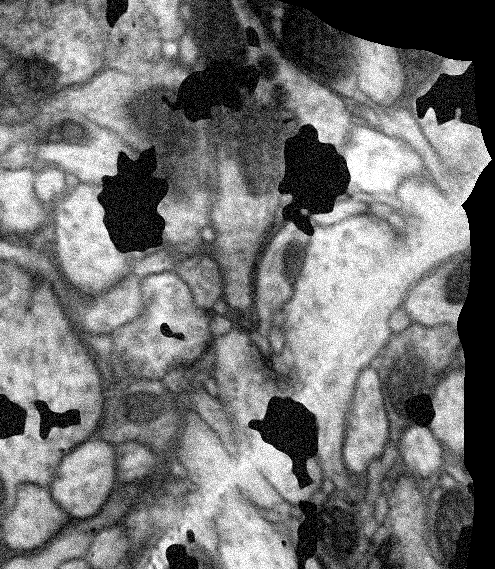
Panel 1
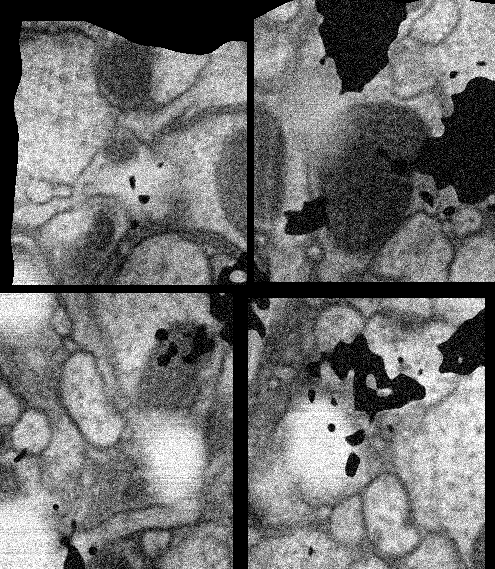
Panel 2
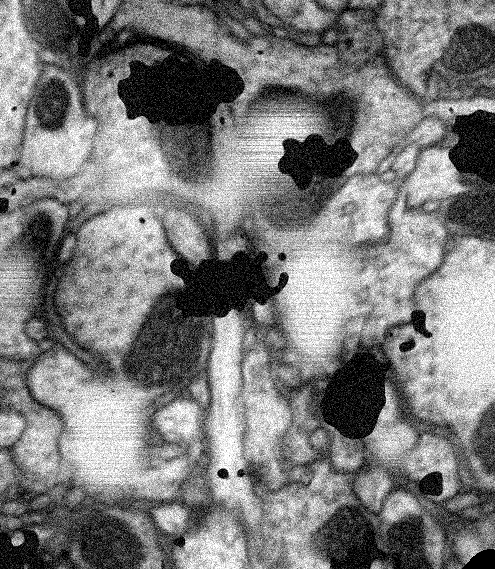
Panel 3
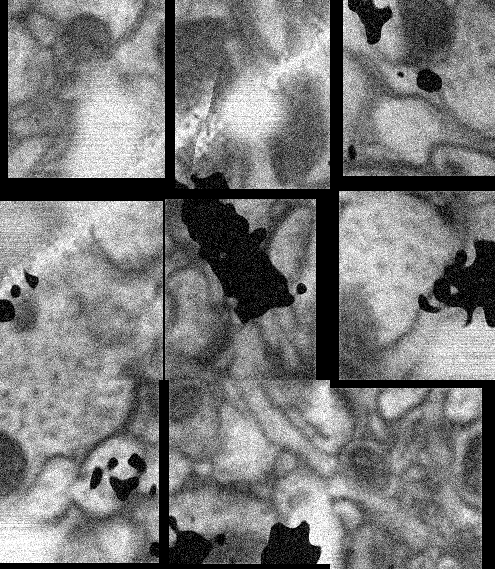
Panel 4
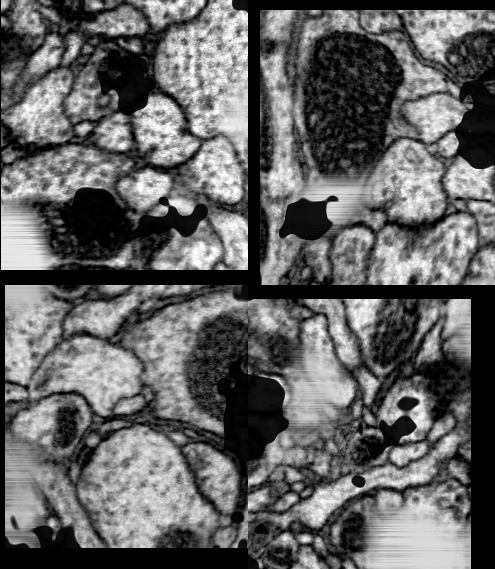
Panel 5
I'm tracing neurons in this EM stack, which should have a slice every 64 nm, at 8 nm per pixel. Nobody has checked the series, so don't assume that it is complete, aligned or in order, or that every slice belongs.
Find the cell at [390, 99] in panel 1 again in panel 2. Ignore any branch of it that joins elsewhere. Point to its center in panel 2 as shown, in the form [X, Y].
[176, 61]

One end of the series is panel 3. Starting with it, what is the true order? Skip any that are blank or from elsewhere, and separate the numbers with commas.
3, 2, 5, 4, 1

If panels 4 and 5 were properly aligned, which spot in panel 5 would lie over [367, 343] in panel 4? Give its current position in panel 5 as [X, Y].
[383, 340]

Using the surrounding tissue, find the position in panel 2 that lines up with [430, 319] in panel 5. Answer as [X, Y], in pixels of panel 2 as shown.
[208, 371]

